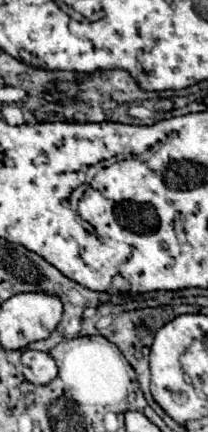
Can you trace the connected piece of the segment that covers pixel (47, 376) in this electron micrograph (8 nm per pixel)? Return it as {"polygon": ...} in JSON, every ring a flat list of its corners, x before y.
{"polygon":[[28,349,22,353,22,373,30,383,46,385,56,377,58,367,56,361,50,357,50,353]]}

